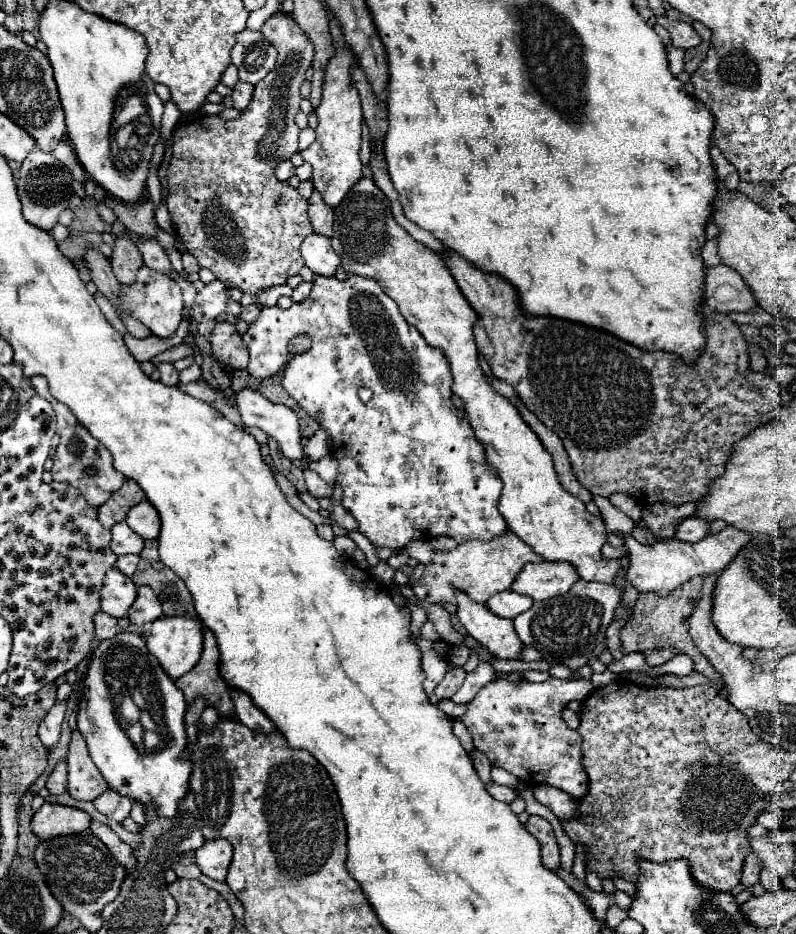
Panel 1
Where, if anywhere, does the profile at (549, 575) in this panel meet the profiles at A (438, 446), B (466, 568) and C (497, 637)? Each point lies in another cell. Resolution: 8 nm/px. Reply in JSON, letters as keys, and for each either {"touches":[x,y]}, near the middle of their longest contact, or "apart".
{"A":"apart","B":{"touches":[522,568]},"C":"apart"}

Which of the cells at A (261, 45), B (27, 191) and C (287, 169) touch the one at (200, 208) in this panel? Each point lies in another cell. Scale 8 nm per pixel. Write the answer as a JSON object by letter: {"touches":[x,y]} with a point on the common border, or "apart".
{"A":{"touches":[276,56]},"B":"apart","C":{"touches":[275,173]}}

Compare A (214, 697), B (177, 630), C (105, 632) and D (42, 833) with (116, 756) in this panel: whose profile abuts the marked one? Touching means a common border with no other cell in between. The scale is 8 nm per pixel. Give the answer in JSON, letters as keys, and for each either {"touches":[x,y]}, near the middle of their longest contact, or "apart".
{"A":{"touches":[181,692]},"B":{"touches":[157,659]},"C":{"touches":[108,638]},"D":"apart"}

